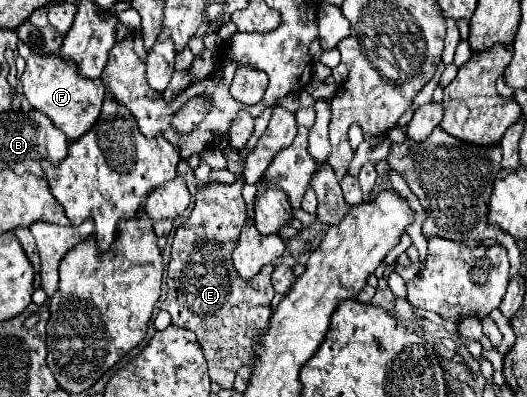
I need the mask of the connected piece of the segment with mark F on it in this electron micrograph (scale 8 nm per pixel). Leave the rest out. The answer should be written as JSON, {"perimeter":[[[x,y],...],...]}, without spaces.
{"perimeter":[[[19,44],[19,54],[25,58],[25,72],[23,72],[23,88],[27,92],[29,104],[51,118],[51,122],[65,132],[69,144],[79,140],[91,126],[97,122],[103,106],[105,86],[101,80],[83,78],[73,64],[61,60],[61,56],[33,56],[25,44]]]}

